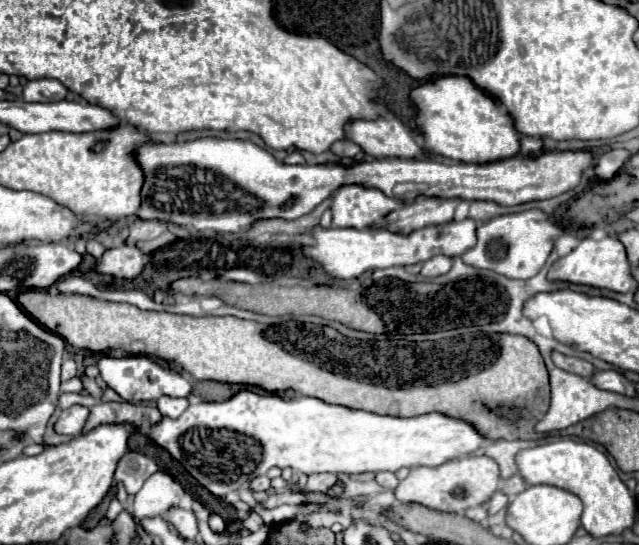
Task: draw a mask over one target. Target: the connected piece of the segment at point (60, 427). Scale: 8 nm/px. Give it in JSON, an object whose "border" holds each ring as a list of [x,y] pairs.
{"border":[[[74,405],[74,407],[70,407],[70,409],[64,409],[64,411],[60,413],[56,425],[54,425],[56,433],[60,433],[60,435],[70,435],[70,437],[80,435],[82,429],[84,429],[84,423],[86,423],[86,419],[88,419],[88,413],[90,413],[90,409],[84,407],[84,405]]]}

